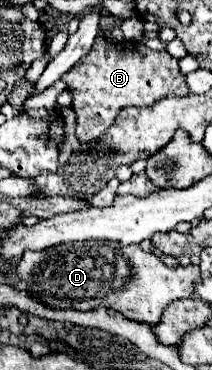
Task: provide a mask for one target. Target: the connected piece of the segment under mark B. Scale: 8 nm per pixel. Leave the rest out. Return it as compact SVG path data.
M97 38L89 54L75 64L63 78L73 98L73 110L77 114L75 136L81 144L97 140L115 120L117 112L125 106L153 106L165 96L187 96L185 76L179 72L179 60L167 50L151 50L141 42L125 40L123 44L107 38Z

